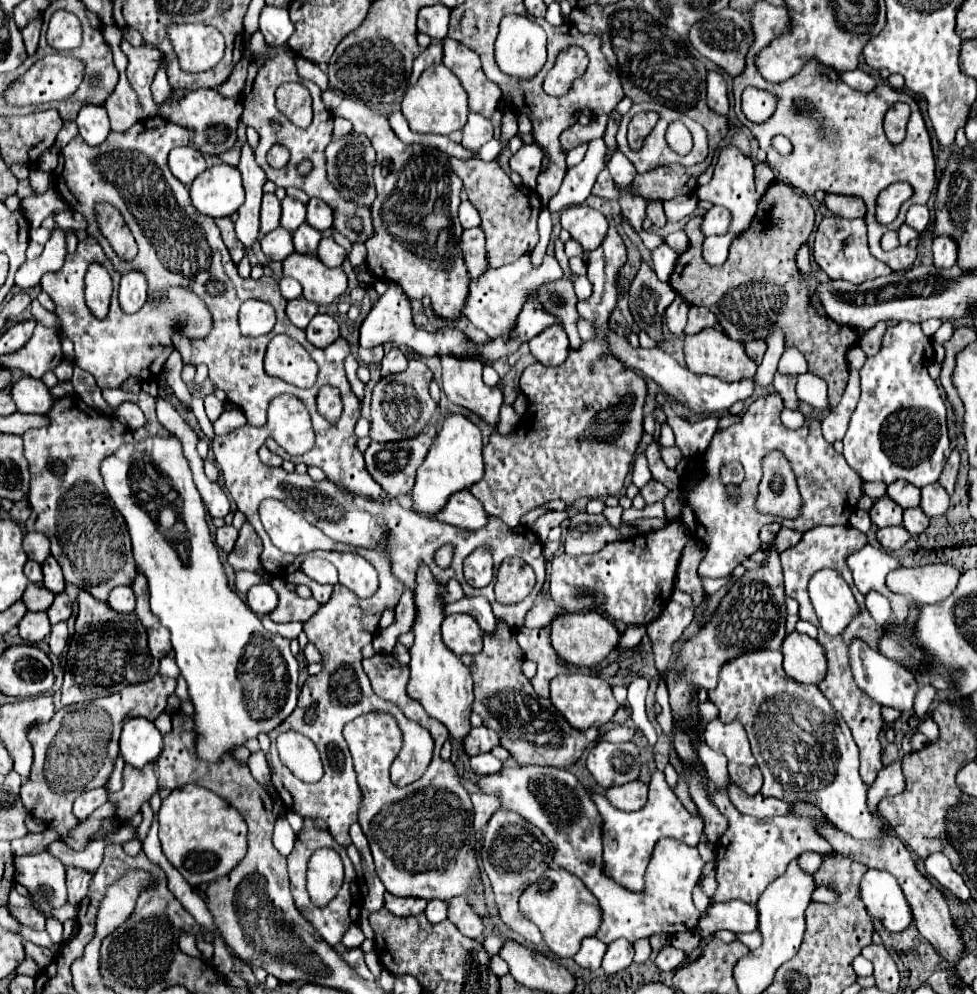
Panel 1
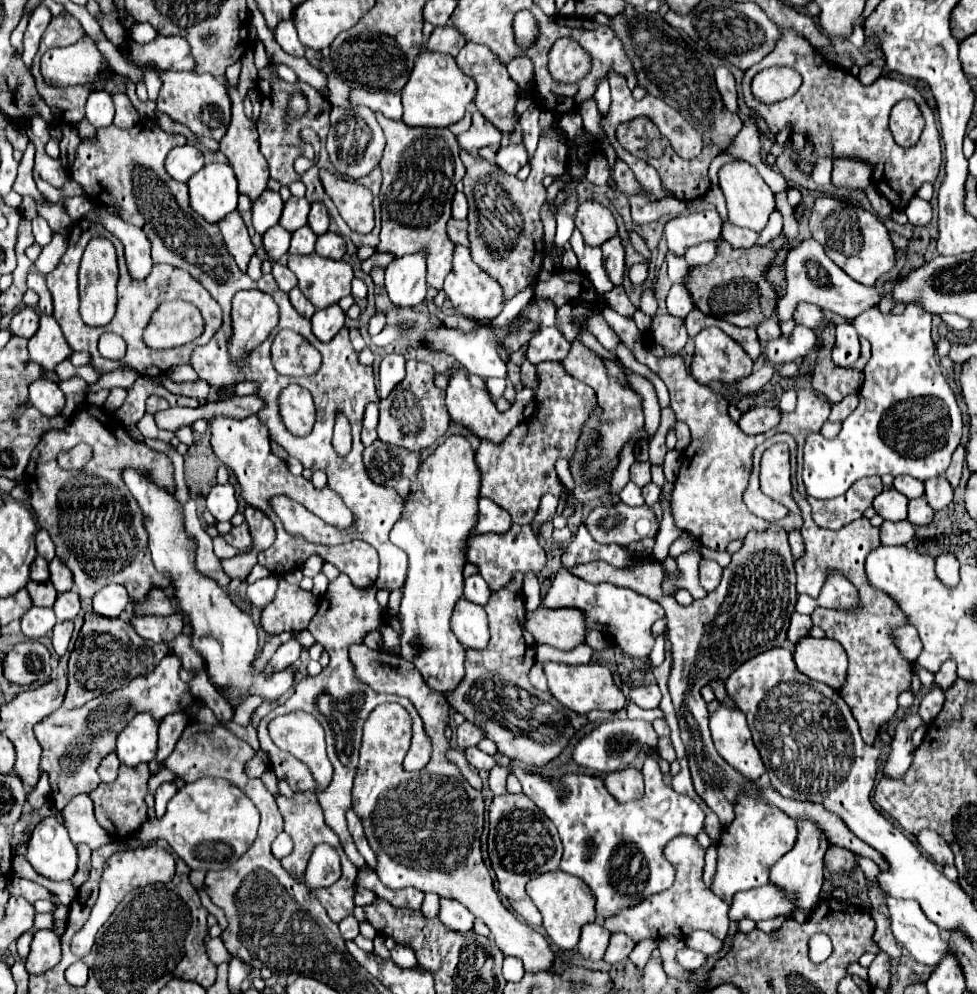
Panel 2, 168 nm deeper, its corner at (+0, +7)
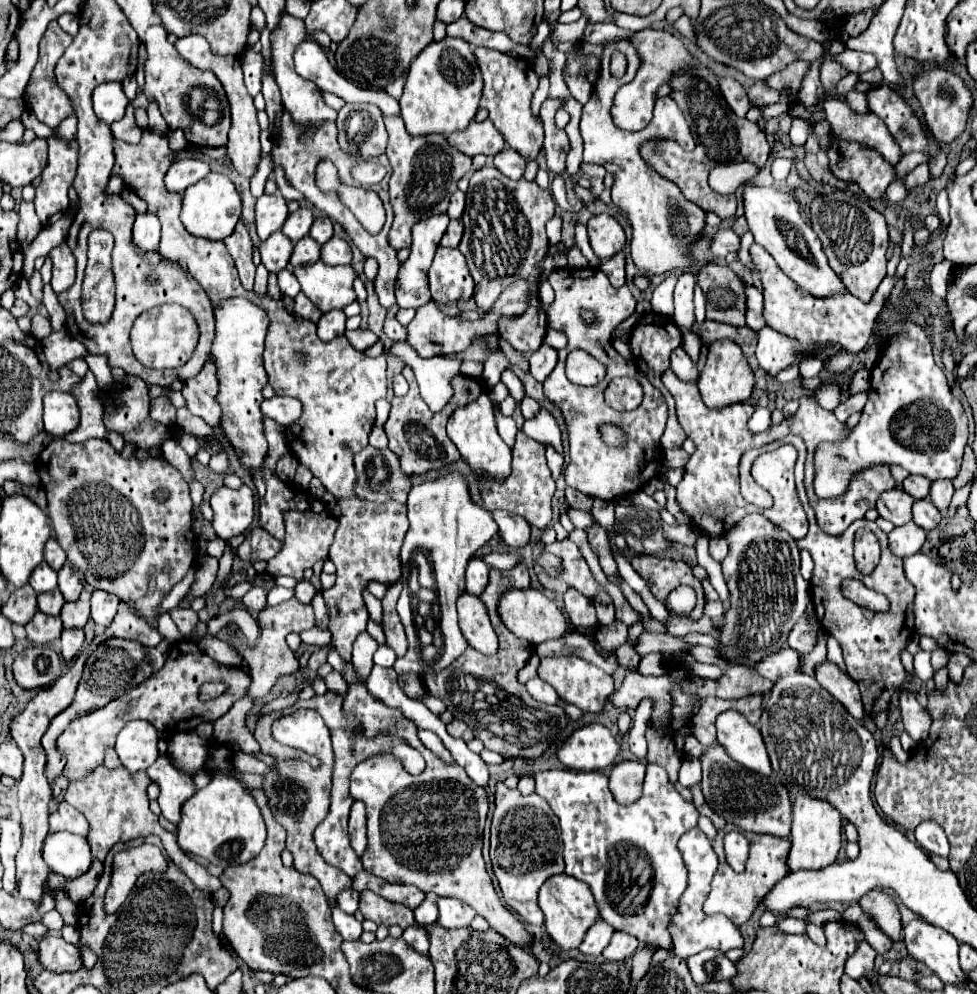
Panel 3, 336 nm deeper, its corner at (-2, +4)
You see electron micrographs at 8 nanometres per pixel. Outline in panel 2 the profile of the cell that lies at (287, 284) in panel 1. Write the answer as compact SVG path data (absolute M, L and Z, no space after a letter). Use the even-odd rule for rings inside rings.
M274 264L272 274L274 274L274 278L276 278L276 284L278 284L284 292L290 292L290 290L296 286L296 278L294 278L294 274L290 272L290 268L288 268L288 266Z

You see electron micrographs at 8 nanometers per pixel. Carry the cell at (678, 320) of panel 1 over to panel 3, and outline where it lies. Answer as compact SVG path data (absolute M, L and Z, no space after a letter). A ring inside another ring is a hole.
M674 353L672 355L672 369L680 379L696 381L696 377L698 377L696 365L690 361L690 357L686 353Z

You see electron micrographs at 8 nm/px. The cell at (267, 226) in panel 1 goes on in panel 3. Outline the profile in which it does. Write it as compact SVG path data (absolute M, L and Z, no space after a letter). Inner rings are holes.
M280 193L274 195L262 195L256 201L256 229L258 237L264 241L274 231L280 231L284 221L288 217L286 199L280 197Z

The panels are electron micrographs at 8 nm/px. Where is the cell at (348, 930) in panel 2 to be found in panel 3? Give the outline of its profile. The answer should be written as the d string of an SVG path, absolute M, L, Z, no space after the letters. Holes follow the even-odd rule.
M327 897L327 902L332 913L332 919L334 919L334 925L338 929L338 933L344 937L344 941L356 941L362 933L362 923L356 921L352 915L340 911L338 906L332 903Z

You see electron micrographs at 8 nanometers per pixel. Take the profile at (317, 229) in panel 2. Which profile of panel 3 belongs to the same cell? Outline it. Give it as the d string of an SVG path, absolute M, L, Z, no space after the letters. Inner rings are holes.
M328 217L314 219L314 225L310 229L310 237L316 239L316 243L324 245L332 237L332 233L334 233L334 229L332 229L332 221Z

